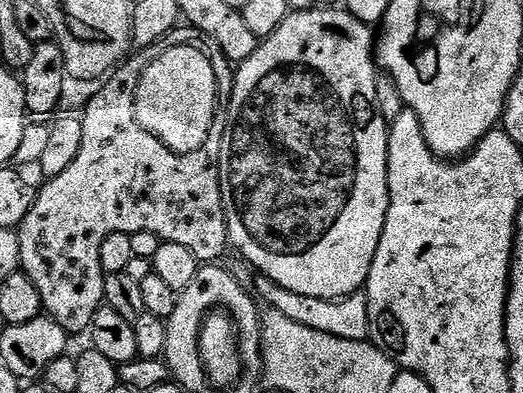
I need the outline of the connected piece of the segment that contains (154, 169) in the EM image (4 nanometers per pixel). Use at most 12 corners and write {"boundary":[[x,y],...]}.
{"boundary":[[136,49],[83,106],[82,151],[18,226],[43,312],[87,334],[102,243],[229,252],[222,140],[175,153],[136,118]]}

